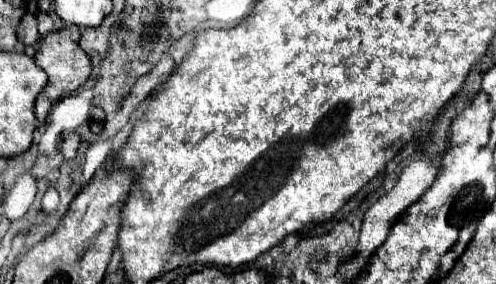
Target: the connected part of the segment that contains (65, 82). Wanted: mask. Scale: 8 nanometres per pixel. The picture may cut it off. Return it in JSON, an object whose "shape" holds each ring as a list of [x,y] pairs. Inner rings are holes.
{"shape":[[[66,26],[58,32],[50,32],[46,34],[38,44],[38,50],[36,50],[36,56],[34,56],[34,62],[48,74],[48,84],[44,86],[42,94],[38,94],[36,98],[36,104],[34,104],[34,110],[36,110],[36,118],[40,122],[46,122],[48,118],[48,112],[52,108],[52,104],[56,104],[60,98],[68,96],[70,92],[78,90],[90,76],[92,72],[92,62],[90,58],[86,56],[86,52],[78,46],[78,40],[80,40],[80,28],[78,26]]]}

